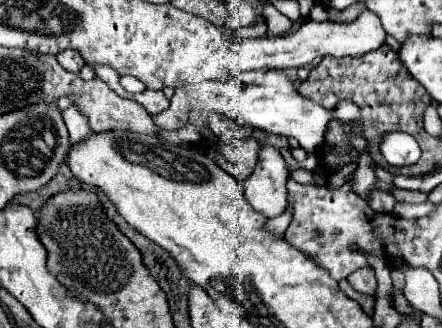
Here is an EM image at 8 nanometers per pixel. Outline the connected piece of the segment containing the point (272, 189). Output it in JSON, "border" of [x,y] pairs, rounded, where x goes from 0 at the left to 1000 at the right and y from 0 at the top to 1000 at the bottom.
{"border":[[[600,442],[586,466],[577,527],[550,558],[554,607],[590,655],[600,655],[604,668],[622,668],[649,631],[649,546],[654,521],[636,466]]]}

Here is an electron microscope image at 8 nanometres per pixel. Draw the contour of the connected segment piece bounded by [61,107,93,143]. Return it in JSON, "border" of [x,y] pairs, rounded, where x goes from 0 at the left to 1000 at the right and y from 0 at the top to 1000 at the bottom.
{"border":[[[156,326],[138,338],[138,357],[147,369],[147,387],[156,399],[156,430],[161,436],[179,436],[188,430],[197,412],[206,412],[206,387],[197,387],[197,363],[188,363],[188,351],[179,351],[174,326]]]}

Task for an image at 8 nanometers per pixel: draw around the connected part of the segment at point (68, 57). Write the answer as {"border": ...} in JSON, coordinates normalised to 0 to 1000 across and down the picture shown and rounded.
{"border":[[[161,149],[138,155],[138,162],[129,168],[129,186],[133,186],[133,198],[138,198],[143,210],[165,216],[165,223],[174,223],[174,216],[192,198],[192,186],[188,186],[183,168],[161,168]]]}

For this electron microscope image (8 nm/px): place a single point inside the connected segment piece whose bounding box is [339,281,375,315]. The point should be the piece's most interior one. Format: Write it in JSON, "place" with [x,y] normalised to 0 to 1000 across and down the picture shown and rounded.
{"place":[826,918]}

